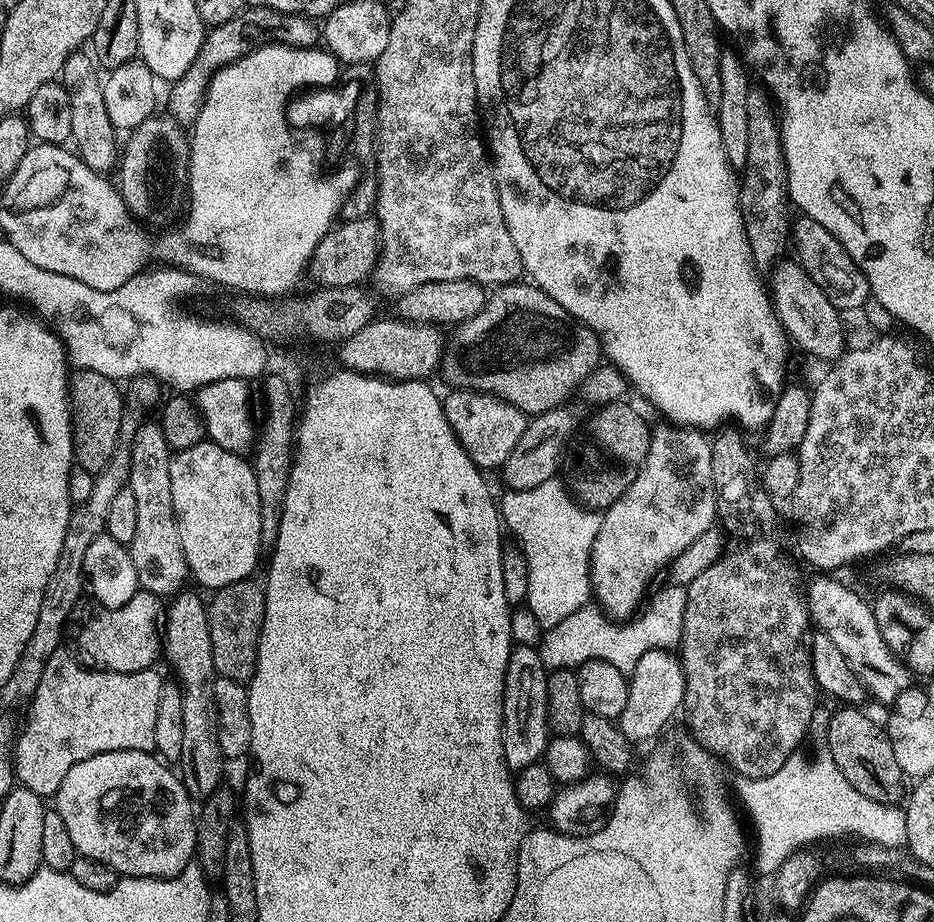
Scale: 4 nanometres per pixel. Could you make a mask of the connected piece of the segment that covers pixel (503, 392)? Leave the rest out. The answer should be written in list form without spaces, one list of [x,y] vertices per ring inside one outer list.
[[[517,282],[515,284],[501,284],[489,295],[487,302],[482,306],[482,310],[478,314],[474,314],[474,318],[470,318],[465,324],[459,325],[455,329],[456,338],[451,339],[450,351],[447,353],[446,359],[442,364],[442,372],[448,375],[448,380],[457,389],[470,388],[473,392],[491,392],[492,395],[502,398],[506,402],[510,402],[510,406],[514,406],[518,410],[522,410],[524,415],[531,418],[541,416],[543,412],[549,412],[555,408],[567,405],[568,400],[587,379],[588,375],[600,367],[602,363],[602,349],[600,347],[600,339],[590,331],[585,324],[575,320],[574,317],[566,310],[562,310],[562,306],[558,306],[558,302],[554,302],[554,298],[550,298],[540,288],[531,282]]]

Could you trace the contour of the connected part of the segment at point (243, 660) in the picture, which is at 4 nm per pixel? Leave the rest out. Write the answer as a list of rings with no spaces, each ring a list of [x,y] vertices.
[[[255,579],[239,580],[225,588],[217,588],[211,593],[207,601],[208,625],[210,626],[210,646],[214,650],[214,666],[216,675],[222,678],[230,678],[234,682],[244,684],[251,680],[256,669],[256,655],[258,654],[258,642],[262,622],[266,614],[266,602],[264,601],[264,588],[255,584]]]

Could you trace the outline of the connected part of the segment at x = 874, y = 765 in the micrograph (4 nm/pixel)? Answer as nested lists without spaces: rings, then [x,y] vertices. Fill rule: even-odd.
[[[840,706],[837,709],[828,718],[828,749],[834,762],[838,762],[838,770],[842,770],[846,782],[850,782],[850,786],[854,786],[859,794],[864,794],[874,802],[899,805],[906,796],[906,777],[898,768],[891,743],[881,725],[876,725],[866,713],[860,712],[864,710],[859,707]]]

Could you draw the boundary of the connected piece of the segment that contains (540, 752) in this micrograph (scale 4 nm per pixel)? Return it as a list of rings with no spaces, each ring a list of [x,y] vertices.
[[[513,647],[504,679],[504,761],[509,769],[537,763],[548,749],[548,673],[536,648]]]

